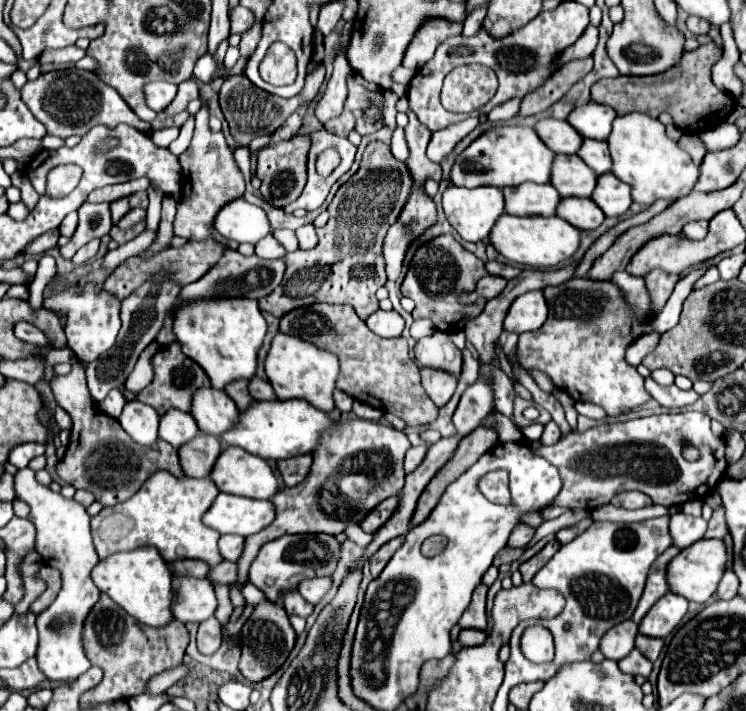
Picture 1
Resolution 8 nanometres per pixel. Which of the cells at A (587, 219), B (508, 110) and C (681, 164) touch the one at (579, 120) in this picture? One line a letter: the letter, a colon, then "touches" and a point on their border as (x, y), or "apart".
A: apart
B: apart
C: touches (611, 128)

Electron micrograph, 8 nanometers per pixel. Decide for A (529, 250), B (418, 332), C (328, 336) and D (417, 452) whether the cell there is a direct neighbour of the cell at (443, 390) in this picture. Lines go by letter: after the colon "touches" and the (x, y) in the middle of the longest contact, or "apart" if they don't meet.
A: apart
B: apart
C: touches (425, 390)
D: apart

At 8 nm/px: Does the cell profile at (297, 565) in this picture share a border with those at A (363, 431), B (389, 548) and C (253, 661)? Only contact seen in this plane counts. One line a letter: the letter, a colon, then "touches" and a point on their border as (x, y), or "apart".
A: touches (280, 537)
B: apart
C: touches (272, 601)

